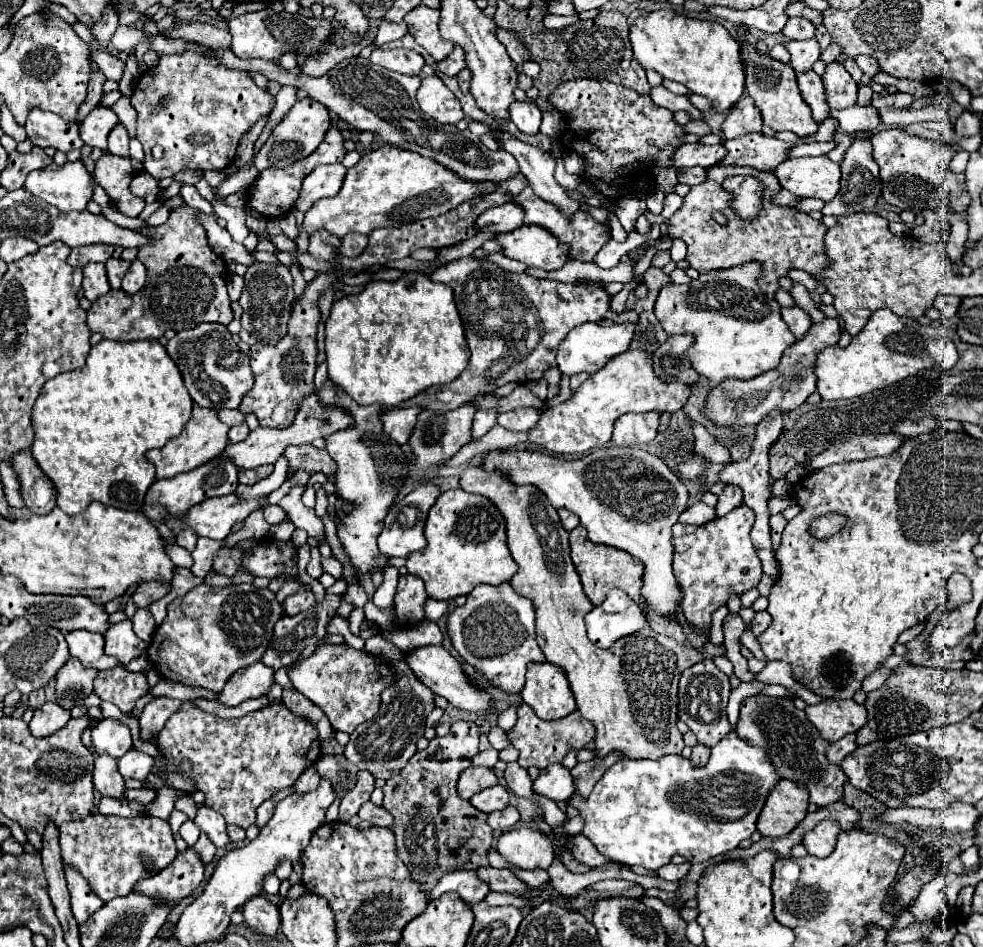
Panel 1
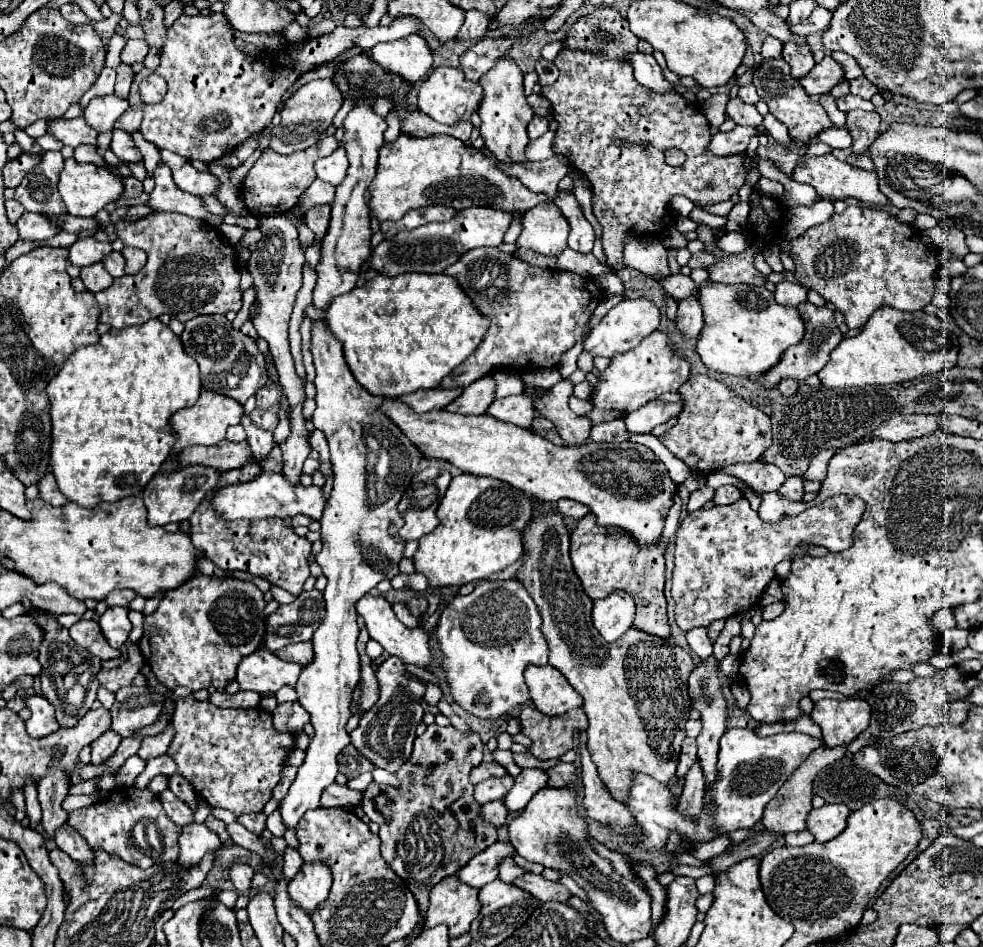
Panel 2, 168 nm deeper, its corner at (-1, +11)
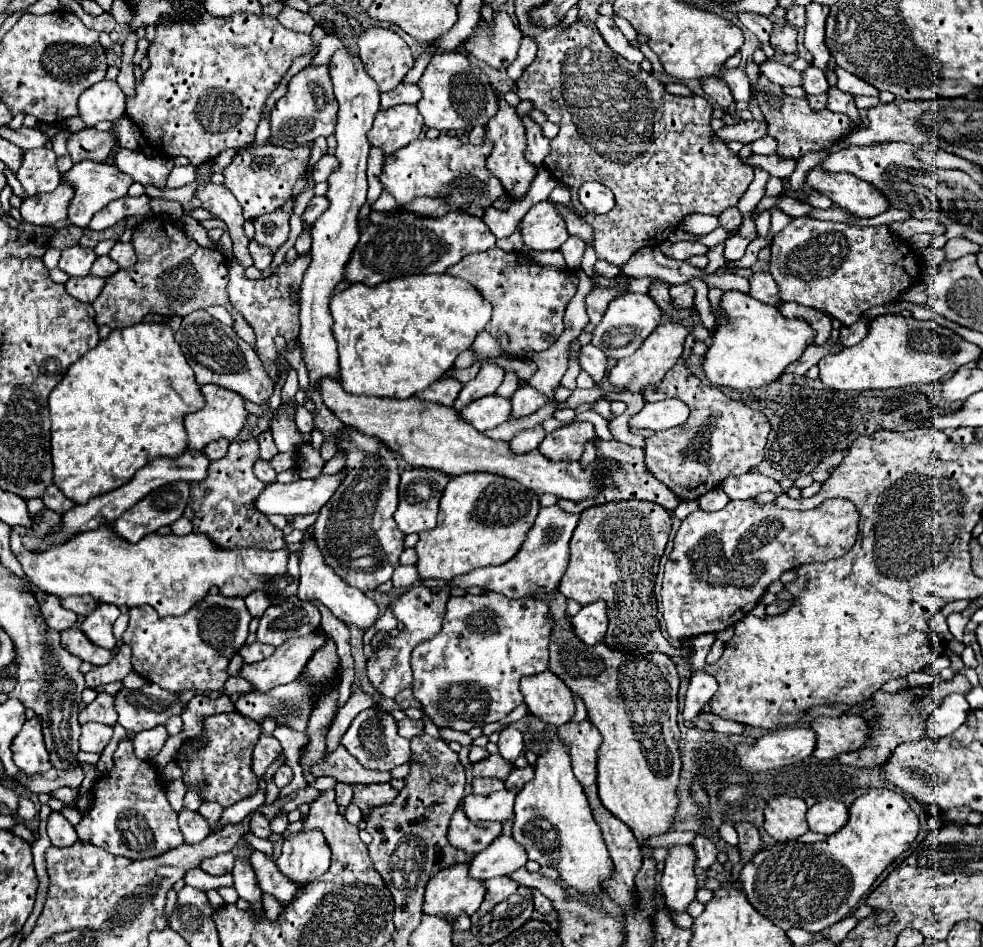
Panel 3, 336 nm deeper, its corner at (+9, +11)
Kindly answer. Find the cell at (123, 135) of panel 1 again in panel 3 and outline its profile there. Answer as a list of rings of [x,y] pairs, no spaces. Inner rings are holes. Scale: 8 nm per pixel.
[[[117,146],[113,152],[113,164],[139,184],[165,186],[167,172],[171,172],[173,168],[173,158],[167,158],[167,156],[149,158],[143,152]]]

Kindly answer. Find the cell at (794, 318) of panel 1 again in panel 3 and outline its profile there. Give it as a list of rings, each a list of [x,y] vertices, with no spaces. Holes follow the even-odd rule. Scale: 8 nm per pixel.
[[[755,274],[751,280],[751,290],[749,294],[755,298],[755,300],[761,300],[765,304],[771,304],[771,306],[777,306],[781,300],[779,300],[779,286],[775,284],[773,276],[771,274]]]

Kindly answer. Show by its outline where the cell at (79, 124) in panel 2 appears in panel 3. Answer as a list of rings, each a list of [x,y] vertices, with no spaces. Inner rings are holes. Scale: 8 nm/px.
[[[95,128],[79,130],[67,138],[67,150],[73,162],[103,162],[115,150],[115,146],[117,142],[111,132],[99,132]]]

